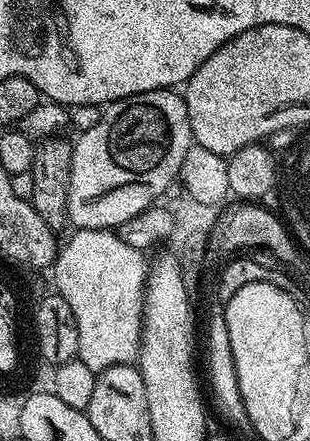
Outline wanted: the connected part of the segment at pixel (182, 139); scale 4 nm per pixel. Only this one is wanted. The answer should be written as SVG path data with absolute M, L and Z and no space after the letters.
M152 89L108 102L101 110L99 123L73 141L65 212L68 224L77 229L116 230L127 219L139 215L139 211L162 200L164 193L180 178L183 159L187 159L187 151L194 144L185 98L180 92Z

